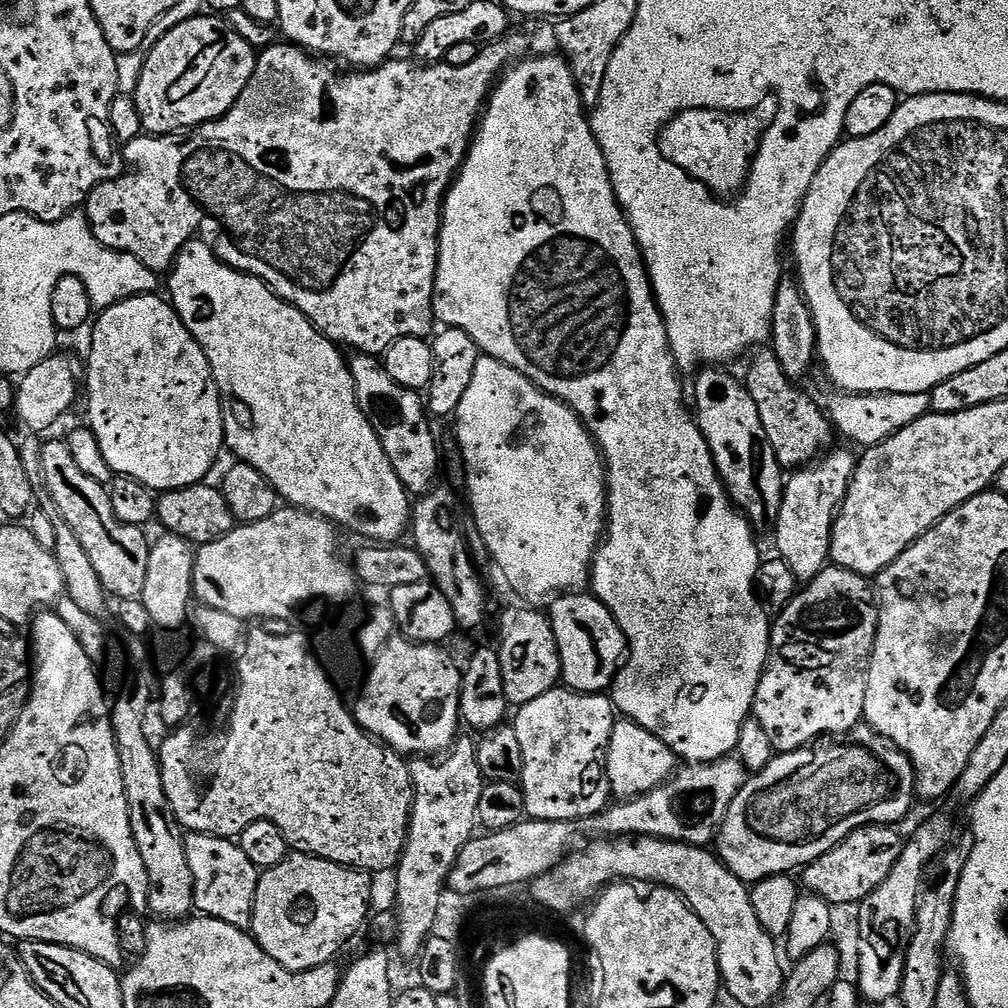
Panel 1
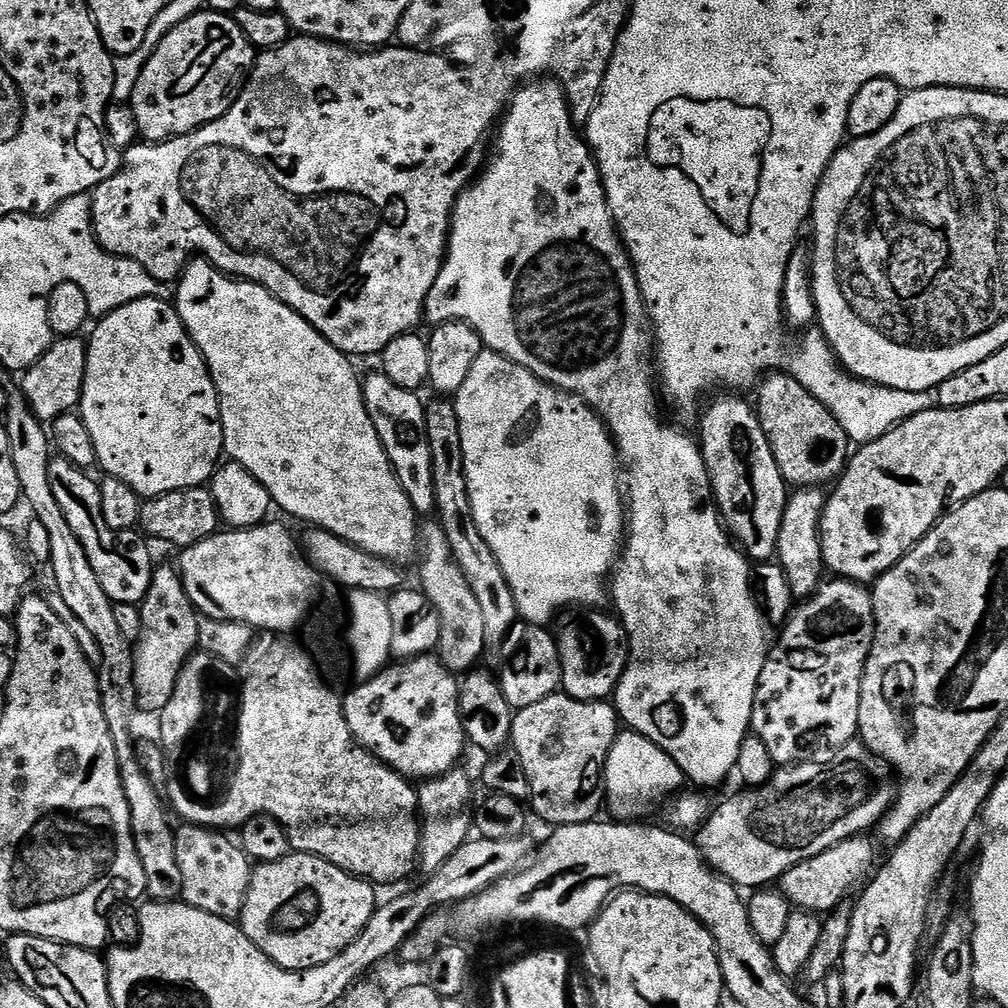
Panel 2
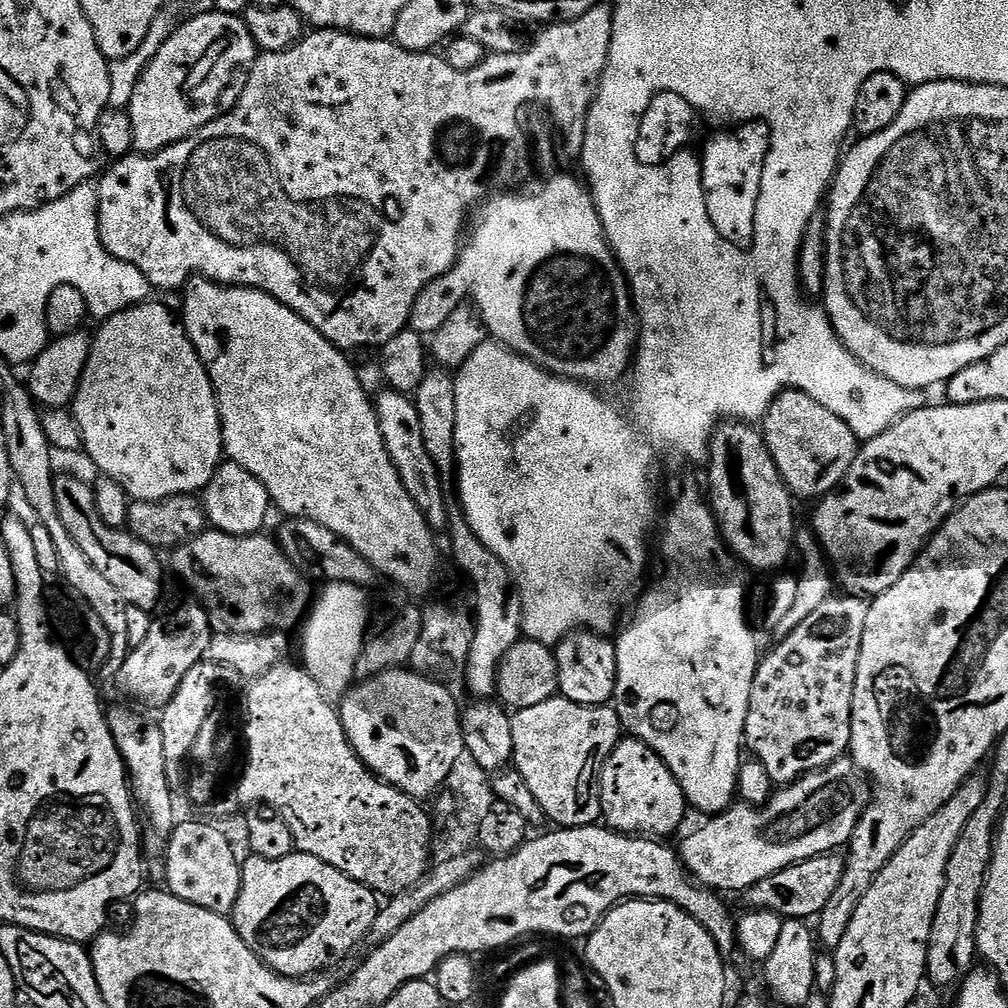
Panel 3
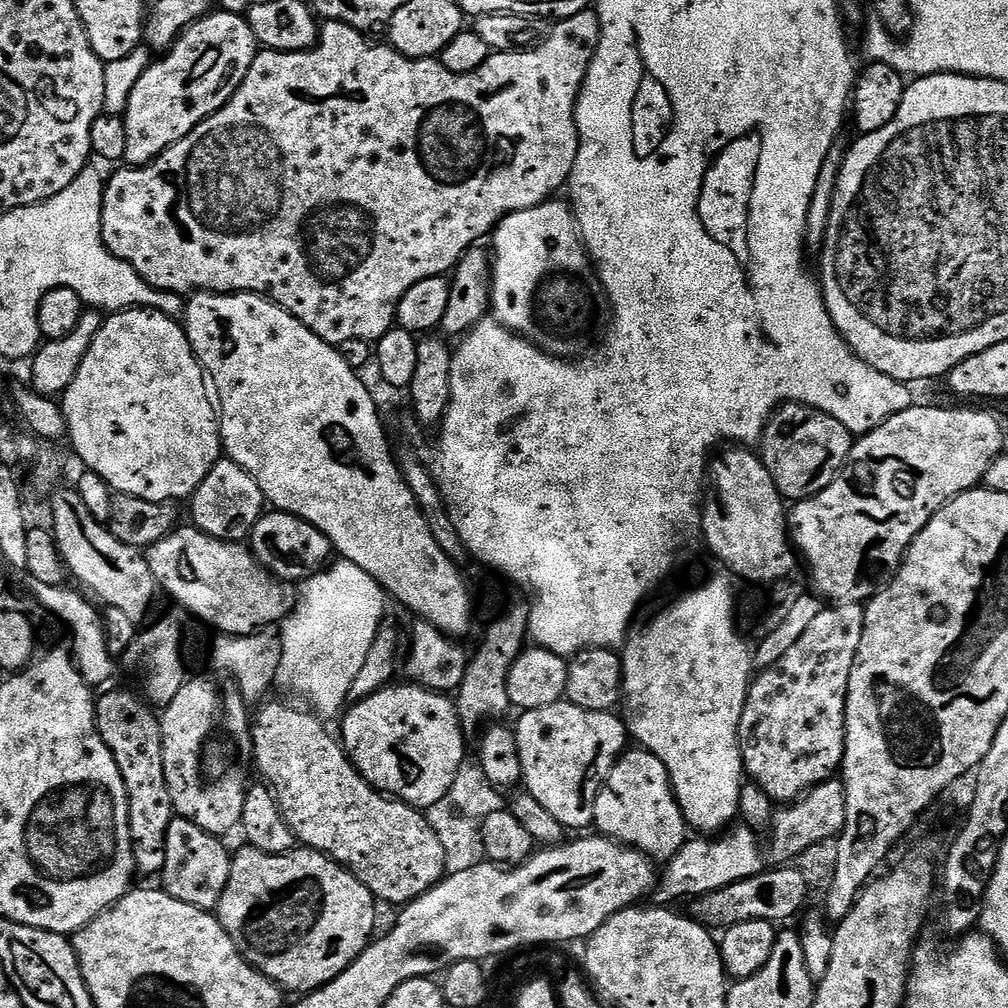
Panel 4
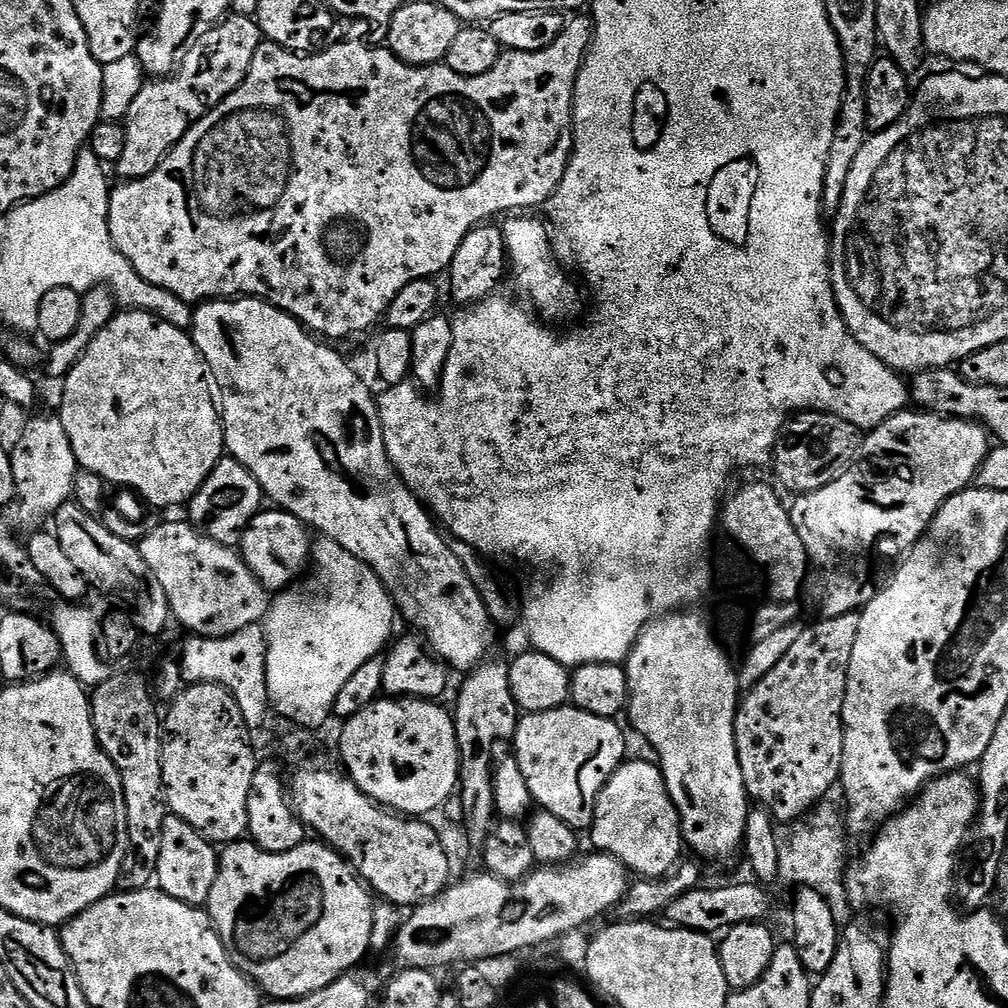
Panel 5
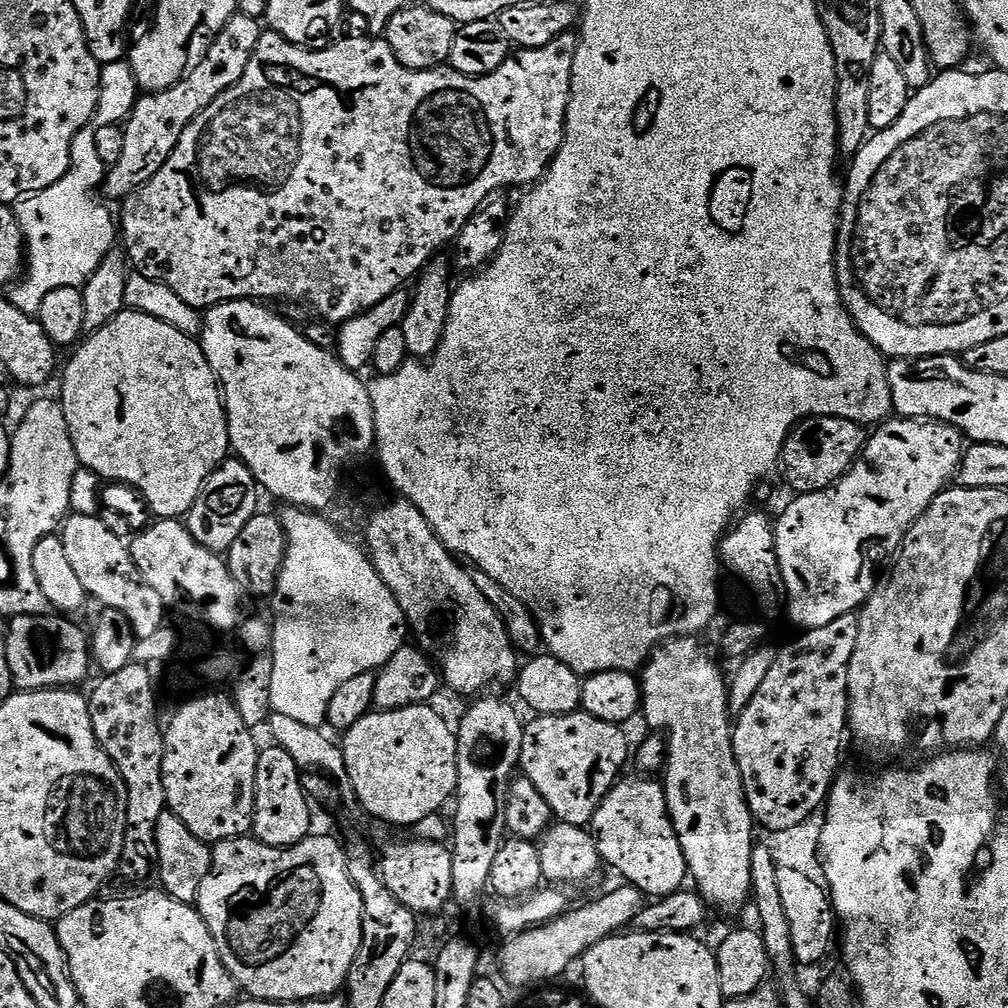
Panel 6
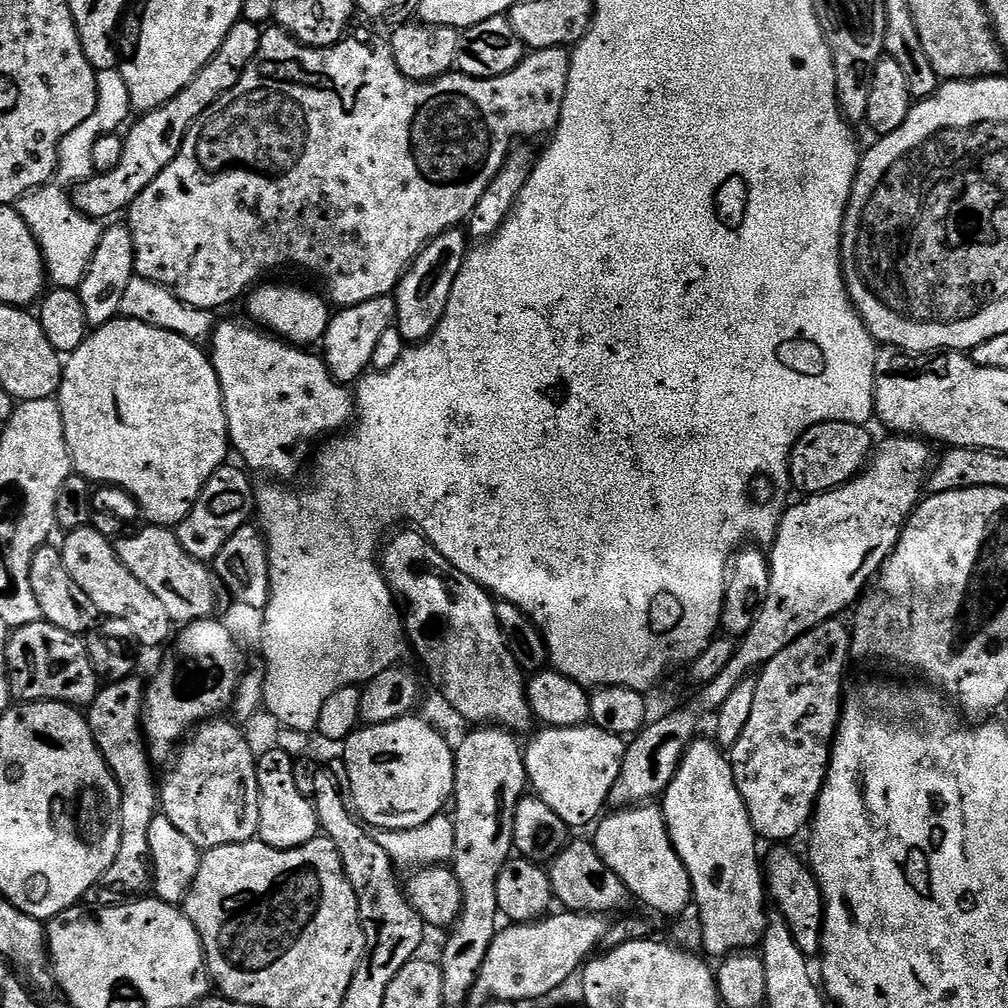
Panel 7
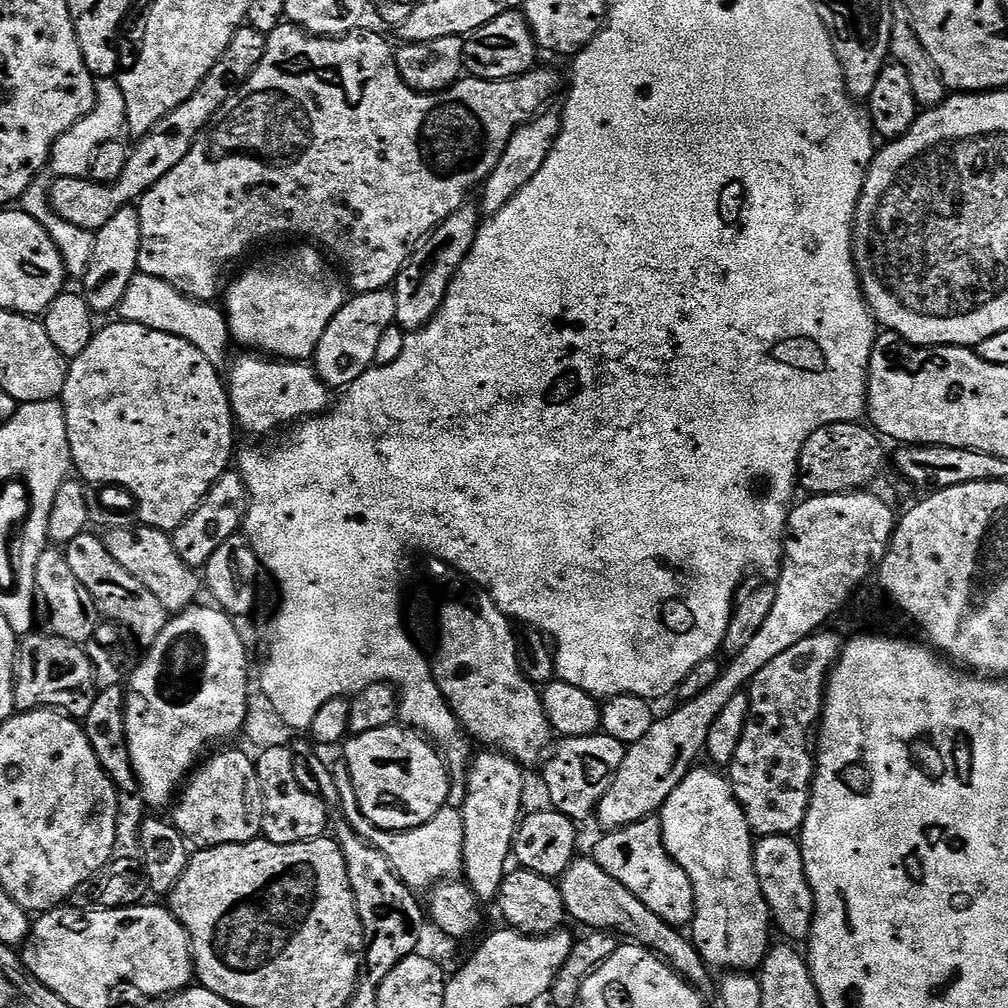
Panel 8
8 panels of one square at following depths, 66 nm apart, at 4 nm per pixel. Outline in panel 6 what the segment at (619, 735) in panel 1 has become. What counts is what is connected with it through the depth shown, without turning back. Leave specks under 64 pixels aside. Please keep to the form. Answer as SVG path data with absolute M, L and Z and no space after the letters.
M640 778L644 780L621 779L613 784L606 798L598 806L590 828L596 837L596 845L603 863L617 868L625 876L627 883L648 898L663 898L685 887L684 879L689 879L688 863L680 845L678 834L672 825L672 816L668 812L668 799L664 793L664 785L656 778Z

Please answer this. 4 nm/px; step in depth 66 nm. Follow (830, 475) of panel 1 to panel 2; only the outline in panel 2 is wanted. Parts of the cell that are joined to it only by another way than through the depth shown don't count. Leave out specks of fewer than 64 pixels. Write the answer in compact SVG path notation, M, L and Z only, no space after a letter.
M797 487L789 495L785 504L785 513L782 514L781 532L776 542L778 563L783 568L788 586L793 593L808 598L815 593L822 583L826 572L824 551L820 545L820 523L824 517L825 493L819 487Z

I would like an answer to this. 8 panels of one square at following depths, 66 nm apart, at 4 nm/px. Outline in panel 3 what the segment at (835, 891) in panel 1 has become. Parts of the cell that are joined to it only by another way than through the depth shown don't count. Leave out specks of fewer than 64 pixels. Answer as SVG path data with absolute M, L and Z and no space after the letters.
M825 854L803 860L797 864L778 870L778 874L770 874L770 878L762 878L746 893L747 907L755 910L762 908L770 910L790 920L811 921L819 917L820 911L830 902L834 890L838 890L838 882L842 882L844 873L844 856L840 854Z

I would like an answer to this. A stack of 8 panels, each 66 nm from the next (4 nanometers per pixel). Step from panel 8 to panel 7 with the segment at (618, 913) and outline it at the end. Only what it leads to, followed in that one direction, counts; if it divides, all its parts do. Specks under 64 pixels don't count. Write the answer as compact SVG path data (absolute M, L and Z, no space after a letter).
M569 839L564 848L550 861L547 873L552 883L553 897L559 903L561 900L564 903L561 905L570 912L609 914L608 912L622 907L630 900L627 886L620 881L618 874L614 874L614 870L610 870L610 866L606 866L591 839Z

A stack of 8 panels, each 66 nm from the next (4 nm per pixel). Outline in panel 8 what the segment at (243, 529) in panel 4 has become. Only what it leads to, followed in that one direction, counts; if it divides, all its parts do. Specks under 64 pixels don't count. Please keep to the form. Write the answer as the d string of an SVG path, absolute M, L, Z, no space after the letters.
M229 470L223 472L210 486L206 498L196 507L196 512L186 518L171 533L174 550L178 550L178 558L186 562L186 566L200 570L210 562L218 546L226 542L226 538L237 535L244 527L244 519L248 513L248 491L244 485L244 478L239 471Z

